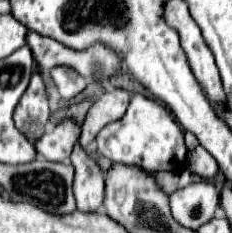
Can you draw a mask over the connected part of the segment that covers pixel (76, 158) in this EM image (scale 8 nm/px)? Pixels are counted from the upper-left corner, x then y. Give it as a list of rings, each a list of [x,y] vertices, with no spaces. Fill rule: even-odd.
[[[79,142],[73,148],[71,154],[71,164],[75,168],[75,182],[73,182],[73,192],[77,200],[77,208],[81,212],[97,212],[103,202],[103,172],[97,166],[93,158],[87,156],[87,152],[79,146]]]

